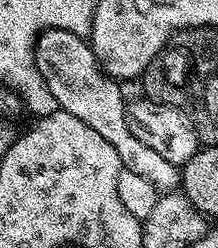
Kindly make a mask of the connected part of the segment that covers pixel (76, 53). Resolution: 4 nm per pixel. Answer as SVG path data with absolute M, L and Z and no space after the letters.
M44 29L33 44L35 67L47 83L47 91L55 95L60 112L83 119L87 127L99 131L119 155L122 166L135 175L143 175L159 191L173 191L181 184L181 171L171 164L159 151L151 151L147 143L135 139L127 116L127 97L121 94L122 86L114 78L101 72L97 57L90 48L88 40L80 33L62 29Z

